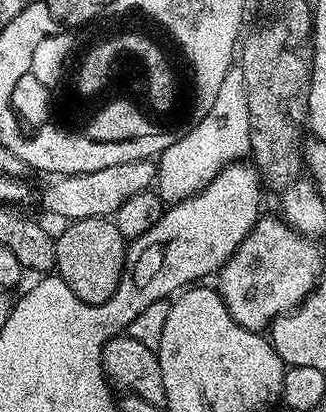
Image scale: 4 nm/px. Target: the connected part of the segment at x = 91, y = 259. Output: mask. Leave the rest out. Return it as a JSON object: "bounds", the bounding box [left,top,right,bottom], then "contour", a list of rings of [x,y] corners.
{"bounds":[55,217,126,306],"contour":[[[111,217],[78,218],[67,223],[61,234],[55,235],[55,273],[86,304],[104,306],[118,288],[118,280],[124,271],[126,240],[118,232]]]}

